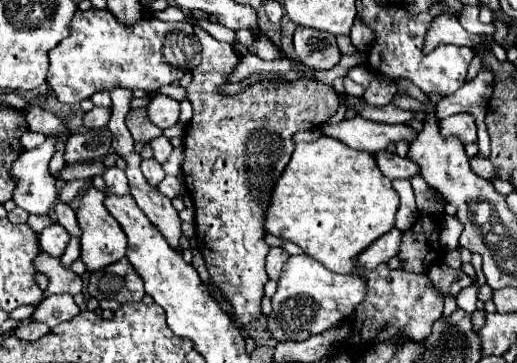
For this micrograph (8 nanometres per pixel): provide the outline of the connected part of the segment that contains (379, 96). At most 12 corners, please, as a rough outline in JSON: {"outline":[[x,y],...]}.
{"outline":[[376,77],[362,99],[372,107],[392,103],[396,83]]}

